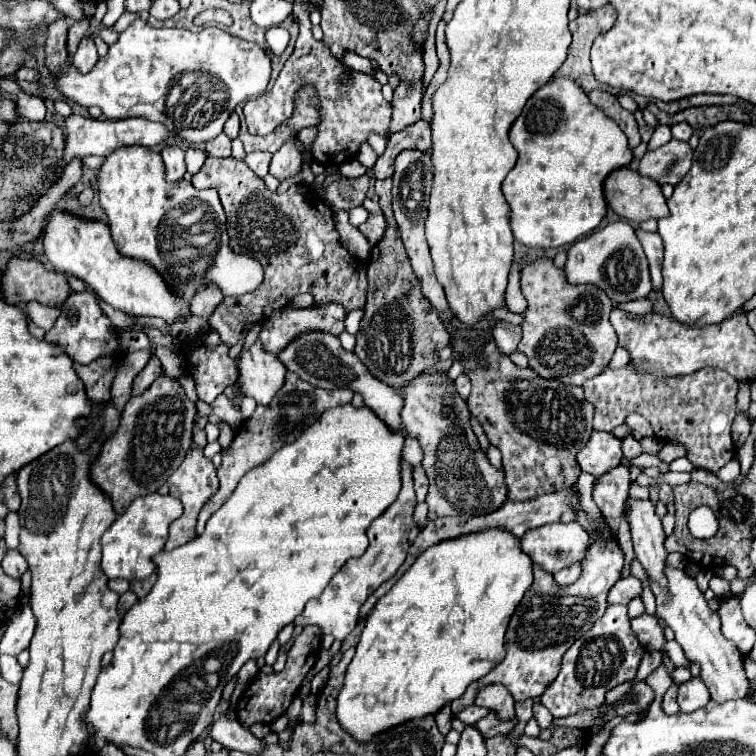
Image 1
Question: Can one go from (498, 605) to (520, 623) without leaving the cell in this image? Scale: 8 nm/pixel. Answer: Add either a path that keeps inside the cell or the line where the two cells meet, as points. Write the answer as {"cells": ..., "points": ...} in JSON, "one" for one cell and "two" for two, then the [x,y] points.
{"cells":"two","points":[[503,659],[506,655],[505,637],[511,617],[519,603],[523,600],[523,597],[529,592],[533,583]]}

